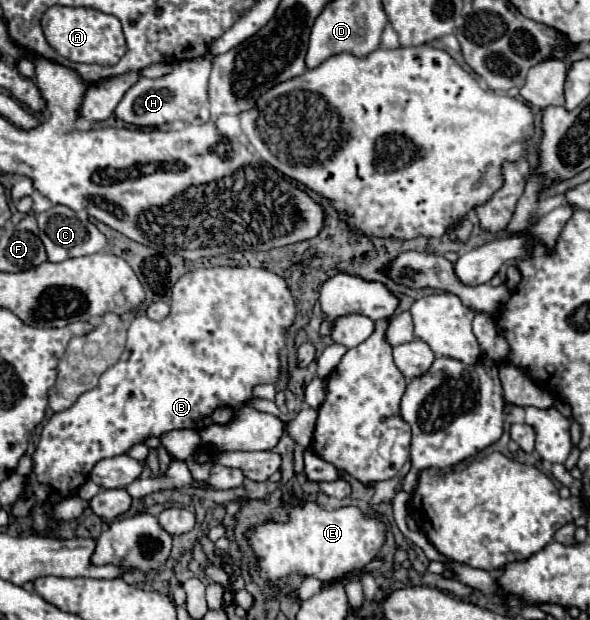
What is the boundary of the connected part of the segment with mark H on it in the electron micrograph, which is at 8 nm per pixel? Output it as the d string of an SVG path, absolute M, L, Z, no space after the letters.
M194 58L190 62L178 62L174 64L174 72L150 80L140 78L136 84L130 86L130 90L124 94L120 104L116 106L114 114L132 126L142 128L158 128L176 120L192 122L198 118L200 106L208 100L208 74L210 74L210 60L208 58Z

